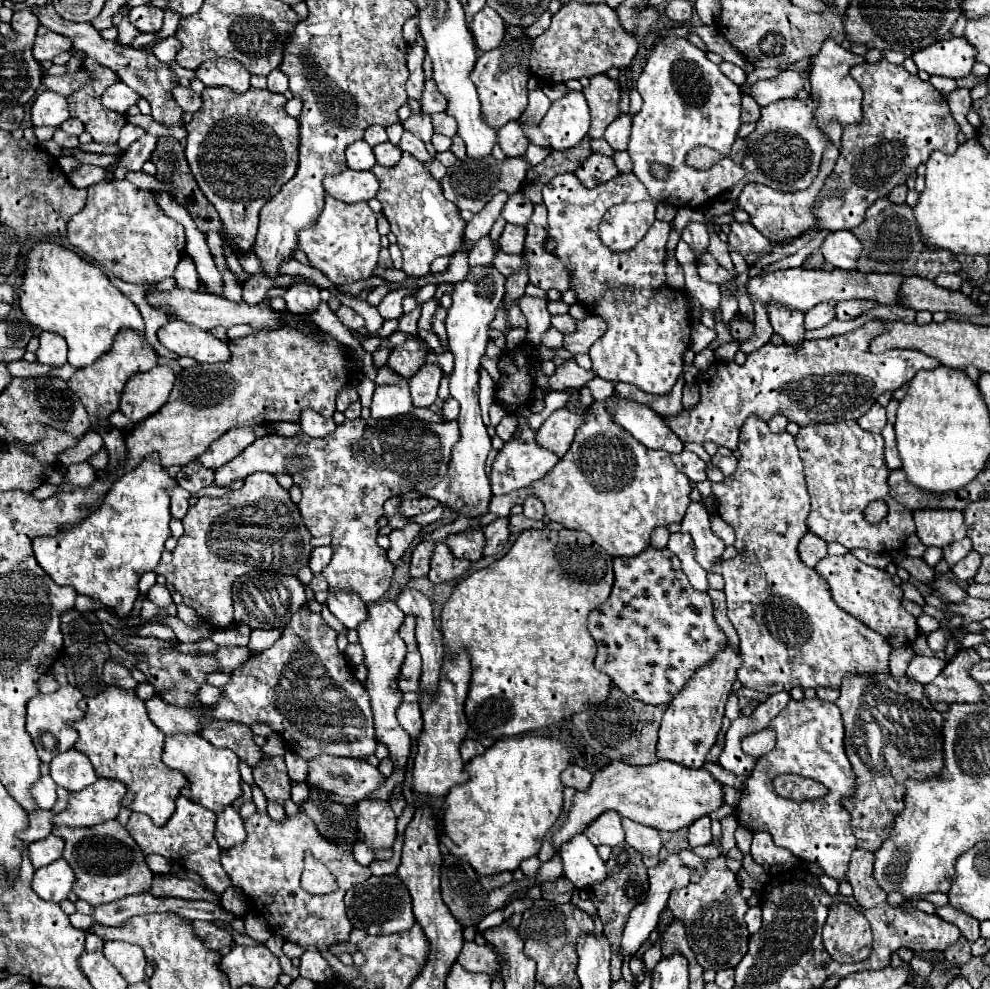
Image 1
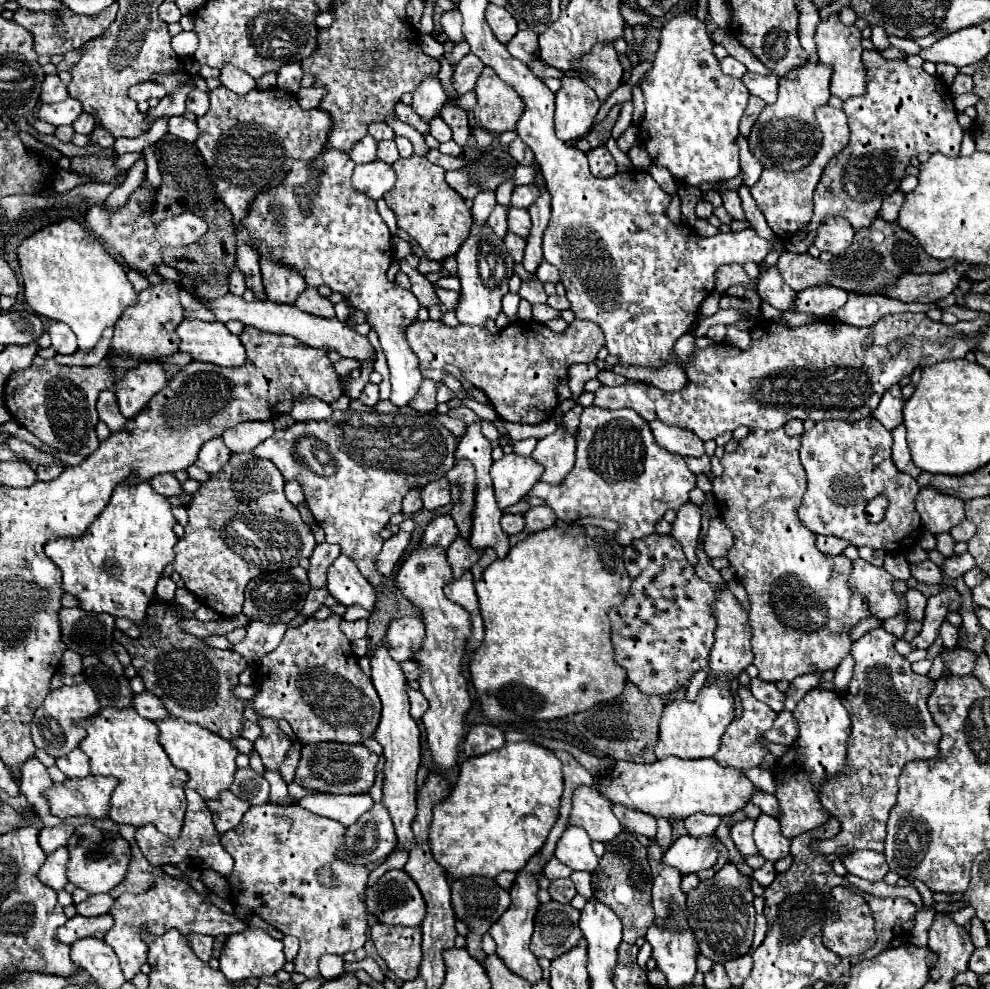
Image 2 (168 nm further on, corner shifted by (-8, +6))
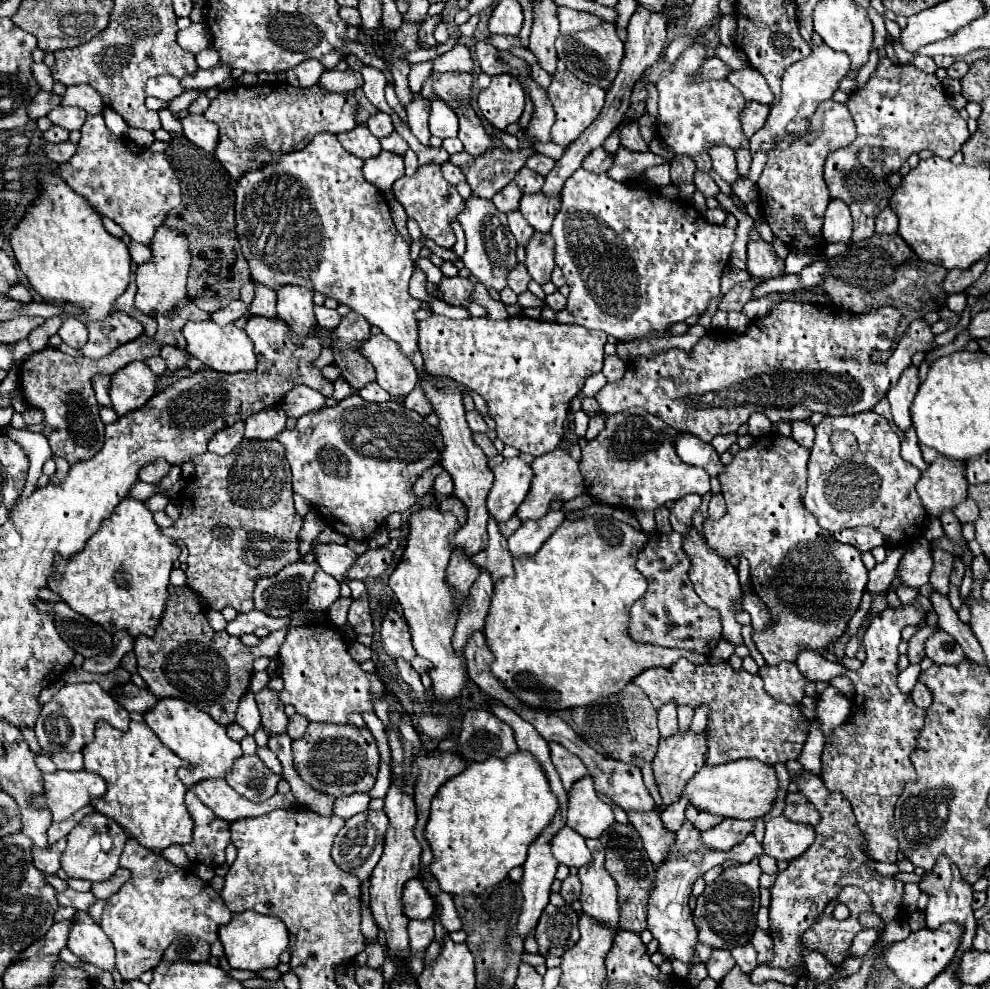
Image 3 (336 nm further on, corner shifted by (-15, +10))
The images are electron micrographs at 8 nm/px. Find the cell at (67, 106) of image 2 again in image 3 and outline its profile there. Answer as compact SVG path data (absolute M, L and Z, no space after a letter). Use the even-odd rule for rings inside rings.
M56 106L48 114L48 120L52 124L62 126L62 128L68 128L68 132L80 130L82 124L84 124L84 118L86 118L86 112L82 108L76 108L76 106Z

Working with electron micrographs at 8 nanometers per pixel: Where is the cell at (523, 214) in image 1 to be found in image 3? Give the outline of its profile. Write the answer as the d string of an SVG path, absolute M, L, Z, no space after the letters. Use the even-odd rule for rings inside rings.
M522 168L518 174L516 174L516 184L520 186L520 190L524 194L532 194L532 192L540 192L542 186L544 186L544 178L536 172L532 172L530 168Z

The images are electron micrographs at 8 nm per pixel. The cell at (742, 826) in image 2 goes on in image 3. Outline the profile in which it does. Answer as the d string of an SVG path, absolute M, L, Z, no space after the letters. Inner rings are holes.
M682 822L682 828L676 832L676 844L672 844L672 856L664 860L664 864L656 866L656 884L652 886L652 896L648 898L648 930L652 936L660 942L660 952L666 958L676 958L692 966L692 956L694 956L694 946L698 942L696 936L696 926L692 922L692 912L688 908L688 898L692 894L692 884L706 874L710 868L722 864L724 860L732 860L738 864L748 864L752 858L762 856L762 844L756 842L756 838L750 834L746 840L738 846L734 846L728 852L716 852L710 848L704 848L700 844L700 832L692 826L692 822Z

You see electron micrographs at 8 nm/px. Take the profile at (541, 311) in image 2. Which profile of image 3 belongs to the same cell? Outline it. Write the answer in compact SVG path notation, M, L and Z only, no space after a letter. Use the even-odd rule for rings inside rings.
M524 292L524 294L518 294L518 304L522 306L522 308L534 308L534 306L540 306L540 308L544 308L546 304L544 302L540 302L532 292Z

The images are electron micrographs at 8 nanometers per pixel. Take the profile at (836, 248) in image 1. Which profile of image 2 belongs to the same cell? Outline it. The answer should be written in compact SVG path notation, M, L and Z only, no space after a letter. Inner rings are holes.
M829 218L817 230L815 246L821 252L831 252L837 256L845 252L845 248L849 248L849 244L853 242L853 236L855 236L855 230L845 218Z

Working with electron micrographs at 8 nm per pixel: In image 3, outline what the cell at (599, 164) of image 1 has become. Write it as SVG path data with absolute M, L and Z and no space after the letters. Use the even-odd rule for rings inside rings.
M596 148L596 150L592 150L592 152L584 158L582 168L588 170L588 172L602 174L602 172L606 172L606 170L612 166L612 160L614 160L614 156L608 154L604 148Z

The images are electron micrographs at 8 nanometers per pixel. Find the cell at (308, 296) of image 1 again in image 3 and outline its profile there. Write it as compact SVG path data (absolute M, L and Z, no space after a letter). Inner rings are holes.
M316 306L314 314L318 320L318 326L322 326L326 330L332 330L332 328L336 328L336 324L340 324L340 314L336 310L328 310L326 306Z

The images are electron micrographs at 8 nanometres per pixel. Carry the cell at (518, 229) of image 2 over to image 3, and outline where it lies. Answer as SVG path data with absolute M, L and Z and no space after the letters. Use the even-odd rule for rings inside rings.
M536 192L532 196L524 194L520 200L520 212L528 220L534 230L548 232L556 212L560 210L560 196L544 196L544 192Z

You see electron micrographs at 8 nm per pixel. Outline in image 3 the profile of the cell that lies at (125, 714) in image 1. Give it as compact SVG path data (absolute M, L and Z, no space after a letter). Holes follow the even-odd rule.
M100 720L96 724L94 742L86 744L82 754L84 770L106 780L106 794L92 800L96 812L116 820L130 838L154 852L162 852L172 844L190 844L192 818L184 804L186 786L176 776L176 770L184 766L184 760L170 748L164 748L148 724L132 722L128 732L120 732Z

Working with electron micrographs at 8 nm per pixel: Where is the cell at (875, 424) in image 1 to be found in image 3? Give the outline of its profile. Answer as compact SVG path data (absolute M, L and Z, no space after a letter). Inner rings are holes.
M912 364L908 370L902 372L896 386L892 386L888 390L888 394L886 394L888 400L890 400L890 406L892 406L894 424L904 432L912 426L912 422L910 422L910 406L912 406L912 400L914 400L914 396L918 392L918 386L920 386L918 368Z

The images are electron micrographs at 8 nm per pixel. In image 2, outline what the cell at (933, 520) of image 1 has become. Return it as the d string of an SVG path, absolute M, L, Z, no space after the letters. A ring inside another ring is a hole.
M921 488L915 506L925 530L935 536L949 532L953 526L965 520L965 502L953 496L945 496L935 488Z

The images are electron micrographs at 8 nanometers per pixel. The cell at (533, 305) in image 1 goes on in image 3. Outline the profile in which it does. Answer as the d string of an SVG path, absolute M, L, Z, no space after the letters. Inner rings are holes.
M534 232L532 240L526 246L526 268L538 284L546 284L550 280L554 262L554 240L548 232Z

